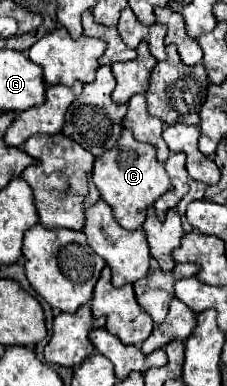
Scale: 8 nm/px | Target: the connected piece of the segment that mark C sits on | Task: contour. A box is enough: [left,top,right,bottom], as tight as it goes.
[93,129,169,231]

